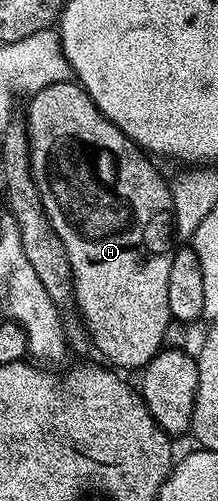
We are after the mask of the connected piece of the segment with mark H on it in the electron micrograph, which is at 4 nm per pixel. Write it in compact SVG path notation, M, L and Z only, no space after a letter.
M78 82L50 83L36 92L25 118L31 172L37 193L41 193L41 205L45 205L45 213L49 221L53 221L53 229L57 229L57 237L61 237L65 253L69 255L75 307L96 349L108 359L104 359L108 364L119 369L142 369L163 347L165 327L172 321L169 265L175 219L168 180L163 180L162 173L150 163L148 152L125 137L125 133L97 109Z

